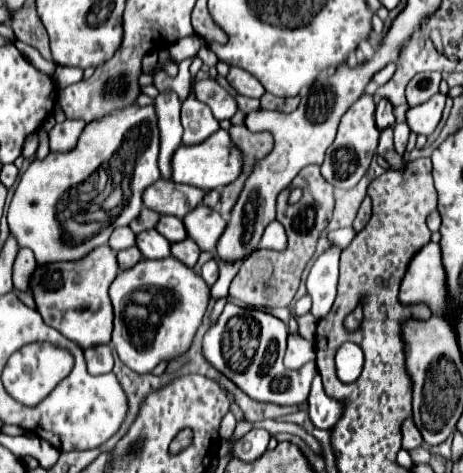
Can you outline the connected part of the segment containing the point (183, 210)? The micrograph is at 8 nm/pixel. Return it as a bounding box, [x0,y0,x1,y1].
[143,179,203,217]

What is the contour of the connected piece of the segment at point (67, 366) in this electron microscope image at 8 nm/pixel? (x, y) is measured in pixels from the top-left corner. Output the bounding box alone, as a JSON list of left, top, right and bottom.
[3,343,73,407]

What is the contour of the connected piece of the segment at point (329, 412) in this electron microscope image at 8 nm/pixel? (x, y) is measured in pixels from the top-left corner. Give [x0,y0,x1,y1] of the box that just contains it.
[309,374,341,429]

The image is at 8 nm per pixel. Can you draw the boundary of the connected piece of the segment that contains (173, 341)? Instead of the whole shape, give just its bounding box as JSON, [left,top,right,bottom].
[111,259,209,373]

